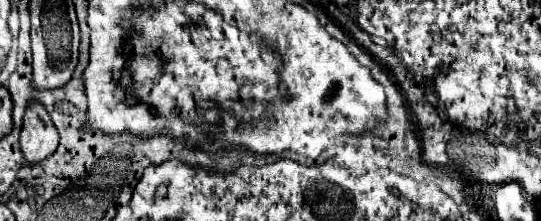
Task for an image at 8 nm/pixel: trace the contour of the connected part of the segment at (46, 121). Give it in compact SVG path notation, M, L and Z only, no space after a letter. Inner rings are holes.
M32 103L24 115L20 149L26 163L34 165L50 157L58 147L58 131L50 121L50 115L40 103Z

